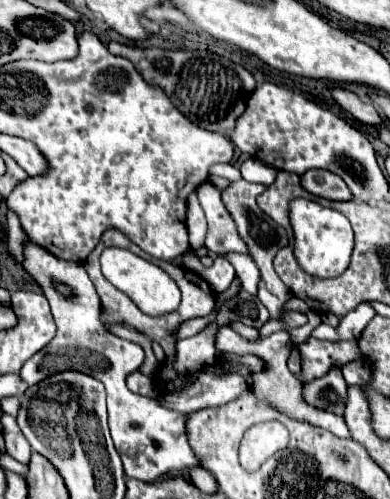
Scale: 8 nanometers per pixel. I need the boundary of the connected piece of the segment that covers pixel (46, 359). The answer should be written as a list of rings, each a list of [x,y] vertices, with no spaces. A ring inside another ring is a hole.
[[[30,240],[30,243],[25,245],[24,265],[22,267],[42,287],[46,299],[50,301],[54,321],[58,325],[56,337],[24,364],[20,370],[22,379],[28,385],[38,385],[42,379],[48,379],[54,373],[72,369],[72,371],[80,371],[80,373],[92,375],[98,381],[102,381],[104,387],[106,387],[106,393],[108,393],[108,425],[110,425],[110,433],[112,433],[114,445],[116,445],[116,449],[118,449],[118,453],[122,457],[124,473],[128,477],[136,477],[136,479],[142,479],[142,481],[156,481],[160,475],[166,475],[170,471],[184,471],[186,467],[196,467],[198,461],[194,457],[194,451],[188,447],[188,439],[186,439],[186,421],[188,416],[162,407],[154,398],[134,395],[134,393],[126,391],[126,377],[130,373],[134,373],[142,365],[144,349],[138,343],[114,337],[112,333],[108,333],[104,329],[104,325],[100,321],[100,299],[96,295],[94,283],[90,281],[90,277],[88,277],[83,264],[72,261],[58,261],[46,249]],[[56,281],[70,285],[74,295],[72,297],[58,295],[54,291],[54,287],[52,287]]]

